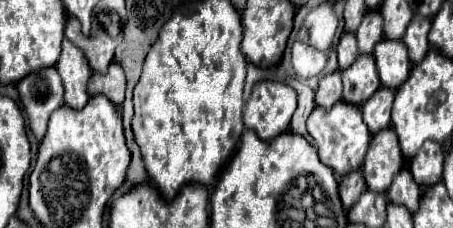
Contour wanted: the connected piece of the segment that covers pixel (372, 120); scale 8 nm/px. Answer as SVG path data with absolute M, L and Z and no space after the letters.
M381 87L381 91L377 91L377 95L373 95L373 99L369 99L369 103L365 103L361 107L363 111L363 121L369 127L369 131L375 135L381 129L389 127L391 121L391 105L393 105L393 97L395 91Z

